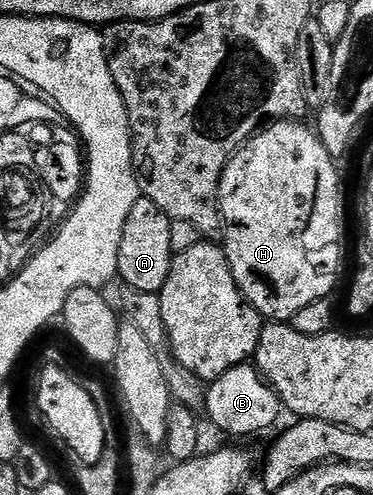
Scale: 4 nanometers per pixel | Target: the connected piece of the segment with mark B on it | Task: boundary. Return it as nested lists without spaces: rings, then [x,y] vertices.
[[[252,364],[231,368],[212,382],[205,393],[204,406],[214,425],[237,437],[253,435],[269,428],[283,413],[282,402]]]

